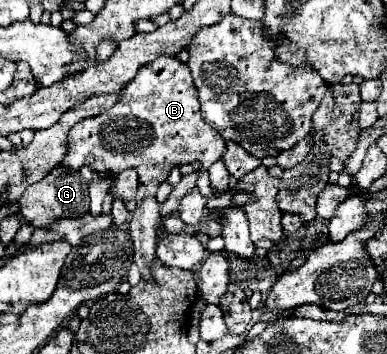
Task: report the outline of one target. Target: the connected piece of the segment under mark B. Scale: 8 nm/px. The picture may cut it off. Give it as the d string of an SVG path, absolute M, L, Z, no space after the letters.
M163 54L151 64L145 64L143 68L139 68L137 76L131 82L127 82L125 88L121 88L119 100L115 102L113 108L103 112L103 116L91 116L87 120L81 120L79 124L75 124L75 128L71 128L69 138L67 138L67 156L61 160L61 164L65 168L75 168L75 170L79 170L81 166L89 166L93 172L99 172L103 176L113 176L127 168L137 170L139 174L139 190L135 196L137 208L129 222L131 224L129 234L133 240L133 262L141 268L141 278L151 280L151 274L147 268L151 266L155 258L155 248L157 248L159 234L161 234L159 204L155 200L155 192L159 184L167 180L169 172L175 166L191 164L195 160L203 164L203 170L209 170L209 166L223 156L223 148L227 148L225 140L215 128L211 128L203 120L199 112L199 98L197 98L197 88L191 78L191 70L177 56Z

